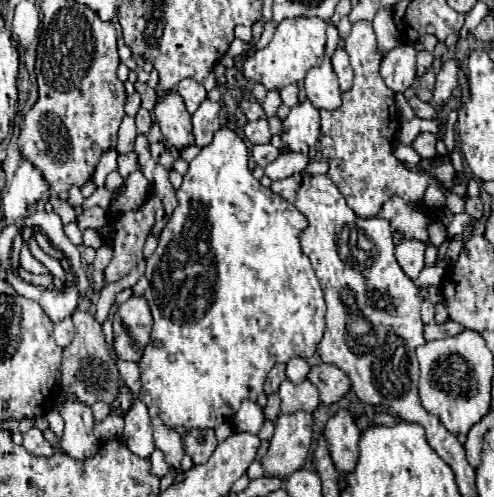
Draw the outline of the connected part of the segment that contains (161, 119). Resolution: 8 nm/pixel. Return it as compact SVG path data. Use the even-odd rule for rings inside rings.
M176 91L166 93L164 97L158 99L154 107L154 115L160 125L162 135L166 137L168 147L182 151L184 147L194 145L190 113L186 111L186 105Z

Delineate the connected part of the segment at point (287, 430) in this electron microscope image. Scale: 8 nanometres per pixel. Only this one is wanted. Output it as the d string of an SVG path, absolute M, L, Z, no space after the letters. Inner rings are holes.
M292 413L278 415L274 437L268 453L262 459L264 477L278 477L286 481L294 471L302 469L312 445L312 415Z

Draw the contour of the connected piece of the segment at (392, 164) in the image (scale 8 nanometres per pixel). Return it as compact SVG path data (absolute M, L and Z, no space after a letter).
M370 21L352 23L352 31L344 43L346 43L344 49L350 55L350 63L354 69L354 85L350 91L342 93L342 105L336 111L326 111L326 109L320 111L320 121L322 121L320 143L322 143L322 155L328 157L330 161L328 177L346 197L348 207L358 217L374 217L382 209L382 205L394 195L402 197L410 205L420 205L424 191L430 183L436 183L444 191L444 195L456 193L464 199L478 195L476 179L470 179L466 183L460 177L454 177L454 185L446 189L428 171L410 171L402 161L394 157L392 143L400 119L394 105L394 91L388 89L380 77L382 53L378 51L378 41L372 23Z

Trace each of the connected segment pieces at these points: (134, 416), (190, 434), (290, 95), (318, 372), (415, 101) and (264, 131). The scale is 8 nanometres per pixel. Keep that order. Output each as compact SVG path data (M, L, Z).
M134 399L130 411L126 413L126 427L124 427L124 443L132 453L138 457L150 457L154 447L154 437L152 437L152 423L146 405L140 399Z
M190 429L184 433L184 453L190 455L194 463L204 463L214 453L218 441L214 429Z
M288 85L288 87L282 87L280 89L280 95L282 95L282 103L288 105L288 107L294 107L298 103L298 85Z
M330 363L314 365L308 373L308 379L318 387L322 405L336 403L350 389L348 375L340 367L330 365Z
M412 97L410 101L410 107L414 109L414 113L416 113L416 117L420 117L420 119L434 119L434 107L430 105L430 103L424 103L424 101L420 101L418 97Z
M258 119L254 123L246 123L242 129L244 137L252 143L252 145L262 145L262 143L270 143L270 129L268 129L268 121L266 119Z

